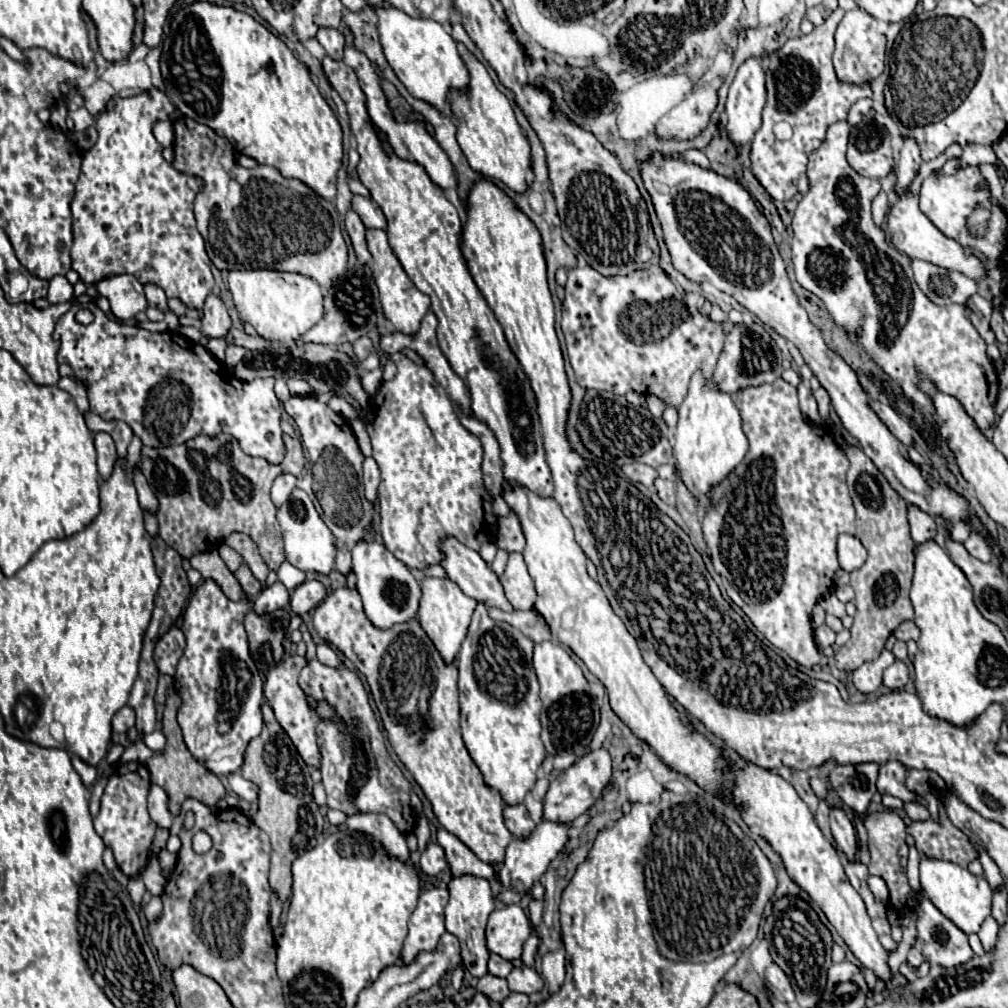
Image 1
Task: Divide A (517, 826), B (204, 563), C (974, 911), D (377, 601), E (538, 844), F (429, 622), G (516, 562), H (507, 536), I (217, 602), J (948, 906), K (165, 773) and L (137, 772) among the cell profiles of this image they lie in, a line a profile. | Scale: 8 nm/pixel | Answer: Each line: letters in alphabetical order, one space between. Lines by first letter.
A
B
C J
D
E
F
G
H
I
K
L

